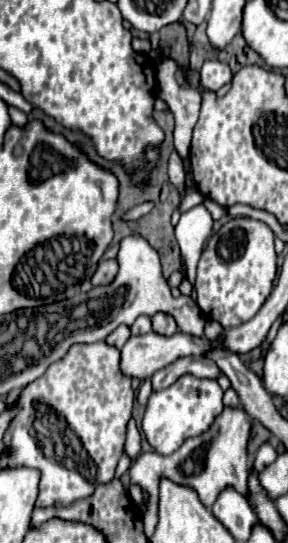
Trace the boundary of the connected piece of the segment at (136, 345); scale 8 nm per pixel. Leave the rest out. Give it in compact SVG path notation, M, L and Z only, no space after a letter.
M146 333L146 335L140 335L140 337L130 337L126 341L126 345L122 347L122 359L120 359L120 369L126 377L138 377L140 381L152 377L158 369L174 363L176 359L180 357L188 357L188 355L202 355L208 347L212 345L220 345L218 341L206 341L206 339L198 339L198 337L192 337L192 335L186 335L186 333L174 333L172 337L164 337L164 335L158 335L158 333Z

